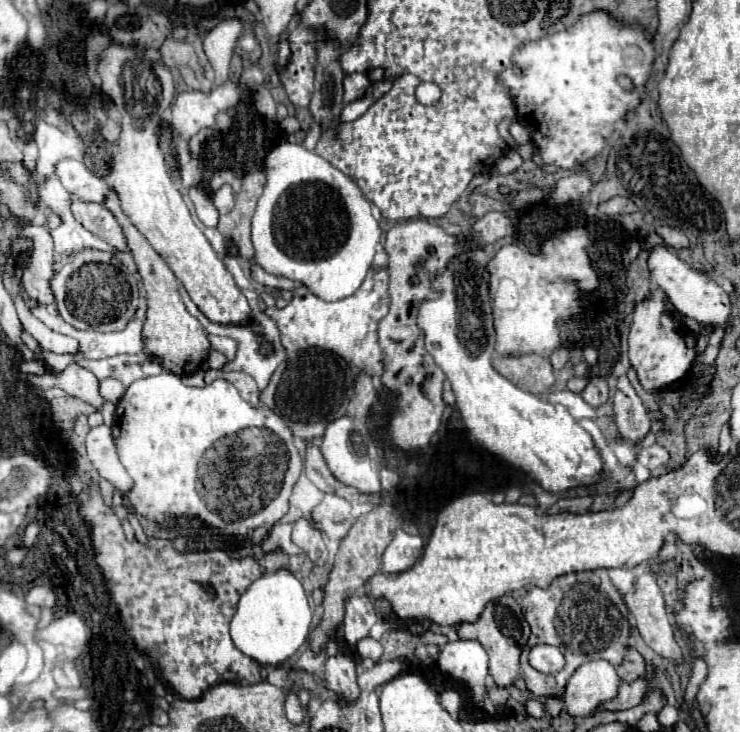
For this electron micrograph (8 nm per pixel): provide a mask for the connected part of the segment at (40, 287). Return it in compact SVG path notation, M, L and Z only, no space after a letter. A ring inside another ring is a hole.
M22 224L22 236L28 236L34 240L32 244L32 256L28 262L28 268L22 274L22 286L26 294L36 300L38 304L52 304L54 296L50 290L50 278L54 274L54 246L52 238L48 238L48 230L42 226Z

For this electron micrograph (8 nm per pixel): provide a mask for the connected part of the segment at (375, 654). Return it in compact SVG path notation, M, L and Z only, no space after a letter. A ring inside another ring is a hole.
M370 636L362 638L362 640L358 642L356 650L358 650L358 654L360 654L362 658L370 658L370 660L374 660L374 662L378 662L380 656L382 656L382 644L380 644L378 640L370 638Z

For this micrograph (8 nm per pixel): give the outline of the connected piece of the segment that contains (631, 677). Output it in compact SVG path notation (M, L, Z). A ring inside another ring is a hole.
M630 648L628 654L626 654L626 658L624 658L624 662L618 666L618 676L620 676L624 682L634 682L634 680L638 680L640 676L644 676L644 672L646 672L646 662L644 662L644 658L640 656L638 650Z

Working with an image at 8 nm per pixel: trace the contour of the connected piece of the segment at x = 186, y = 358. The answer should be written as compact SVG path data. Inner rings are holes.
M112 192L108 196L108 200L104 202L104 206L122 224L124 234L126 234L126 240L128 240L128 246L130 246L130 252L132 252L132 256L136 260L136 266L138 266L138 272L142 276L142 284L144 284L144 290L146 290L148 312L146 312L144 328L142 328L144 352L148 356L158 356L160 358L160 364L168 372L174 372L178 376L190 376L190 374L194 374L198 370L198 366L206 360L208 352L210 352L210 342L208 342L208 336L206 336L202 324L198 322L198 318L194 318L186 310L184 302L180 300L174 272L168 268L168 264L162 260L162 256L150 246L150 242L130 224L130 220L120 210L116 192Z

